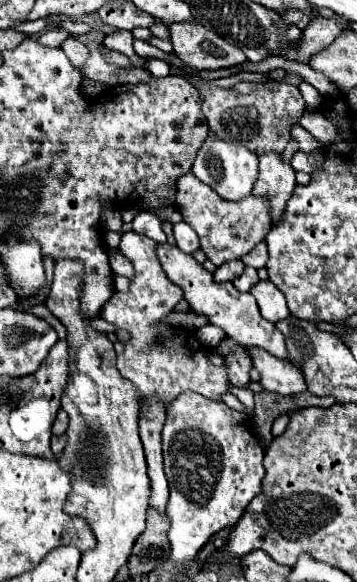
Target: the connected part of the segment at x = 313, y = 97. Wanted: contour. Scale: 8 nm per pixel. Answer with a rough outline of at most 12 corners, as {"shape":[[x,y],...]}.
{"shape":[[305,81],[299,90],[307,111],[316,111],[323,96]]}

